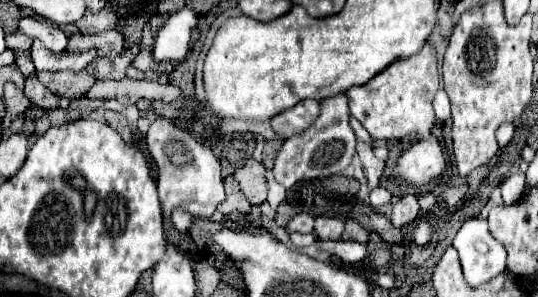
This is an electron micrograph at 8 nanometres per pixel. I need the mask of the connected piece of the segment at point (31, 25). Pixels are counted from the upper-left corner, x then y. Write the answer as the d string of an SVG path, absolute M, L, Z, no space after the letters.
M25 17L19 21L19 31L23 31L25 35L29 35L31 39L39 39L47 45L47 49L51 49L53 53L61 53L67 47L69 37L65 35L65 31L61 27L57 27L51 21L39 21L35 17Z

